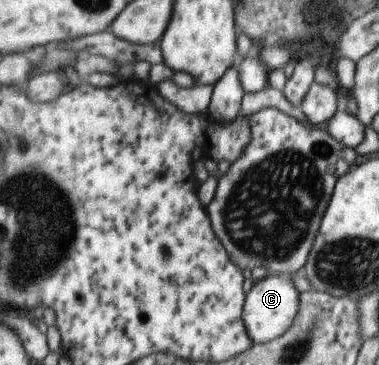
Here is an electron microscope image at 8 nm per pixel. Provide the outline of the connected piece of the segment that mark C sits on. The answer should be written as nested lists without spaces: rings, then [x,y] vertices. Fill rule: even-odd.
[[[267,274],[255,281],[247,294],[242,310],[243,324],[252,344],[264,344],[278,338],[292,324],[298,310],[299,296],[290,278],[280,278],[280,274]]]

